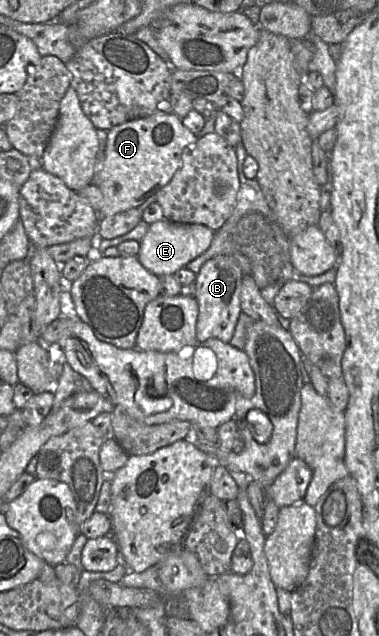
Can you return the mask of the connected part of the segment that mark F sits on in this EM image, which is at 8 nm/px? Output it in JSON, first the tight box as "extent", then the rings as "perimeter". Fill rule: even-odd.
{"extent":[98,113,197,219],"perimeter":[[[174,113],[129,120],[107,132],[105,159],[98,176],[103,195],[99,219],[142,205],[167,185],[181,165],[184,149],[197,141]]]}

